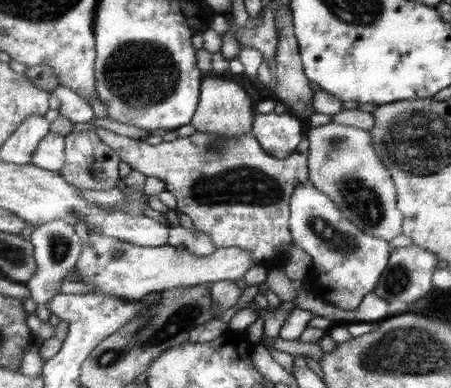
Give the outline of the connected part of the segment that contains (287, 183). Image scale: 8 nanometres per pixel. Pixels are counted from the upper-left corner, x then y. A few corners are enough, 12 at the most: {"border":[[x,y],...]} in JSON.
{"border":[[96,134],[163,180],[218,248],[284,265],[306,135],[281,160],[252,134],[150,145]]}

